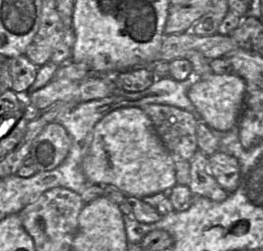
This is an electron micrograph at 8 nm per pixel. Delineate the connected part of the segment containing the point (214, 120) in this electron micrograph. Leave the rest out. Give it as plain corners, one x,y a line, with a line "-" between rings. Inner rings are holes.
213,72
197,78
187,96
199,118
219,131
227,131
238,124
247,95
244,80
235,73

